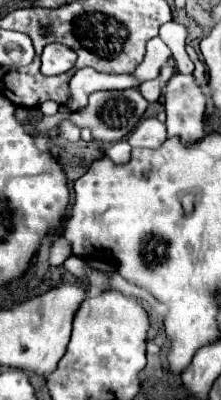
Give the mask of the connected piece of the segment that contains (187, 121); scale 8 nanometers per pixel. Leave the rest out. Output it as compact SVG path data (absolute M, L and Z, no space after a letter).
M175 73L165 85L167 135L191 145L205 137L205 95L191 75Z

